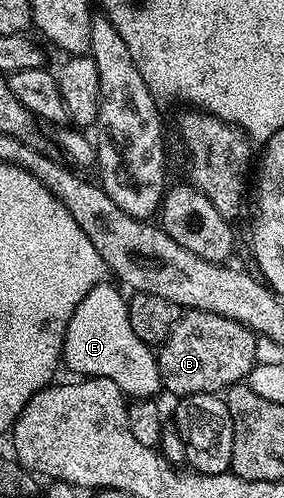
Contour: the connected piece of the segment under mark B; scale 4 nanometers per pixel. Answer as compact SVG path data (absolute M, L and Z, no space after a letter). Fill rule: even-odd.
M185 311L158 352L163 391L173 392L176 398L193 396L199 392L220 394L234 384L247 381L248 373L257 365L255 354L257 341L256 333L234 318L226 318L213 312Z

